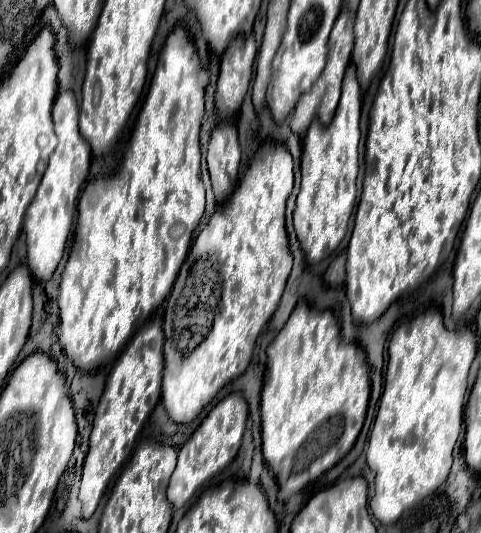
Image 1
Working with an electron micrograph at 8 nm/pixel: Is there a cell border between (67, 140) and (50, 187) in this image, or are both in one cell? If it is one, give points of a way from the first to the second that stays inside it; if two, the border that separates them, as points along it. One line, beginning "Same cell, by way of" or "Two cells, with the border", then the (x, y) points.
Same cell, by way of (67, 167)

